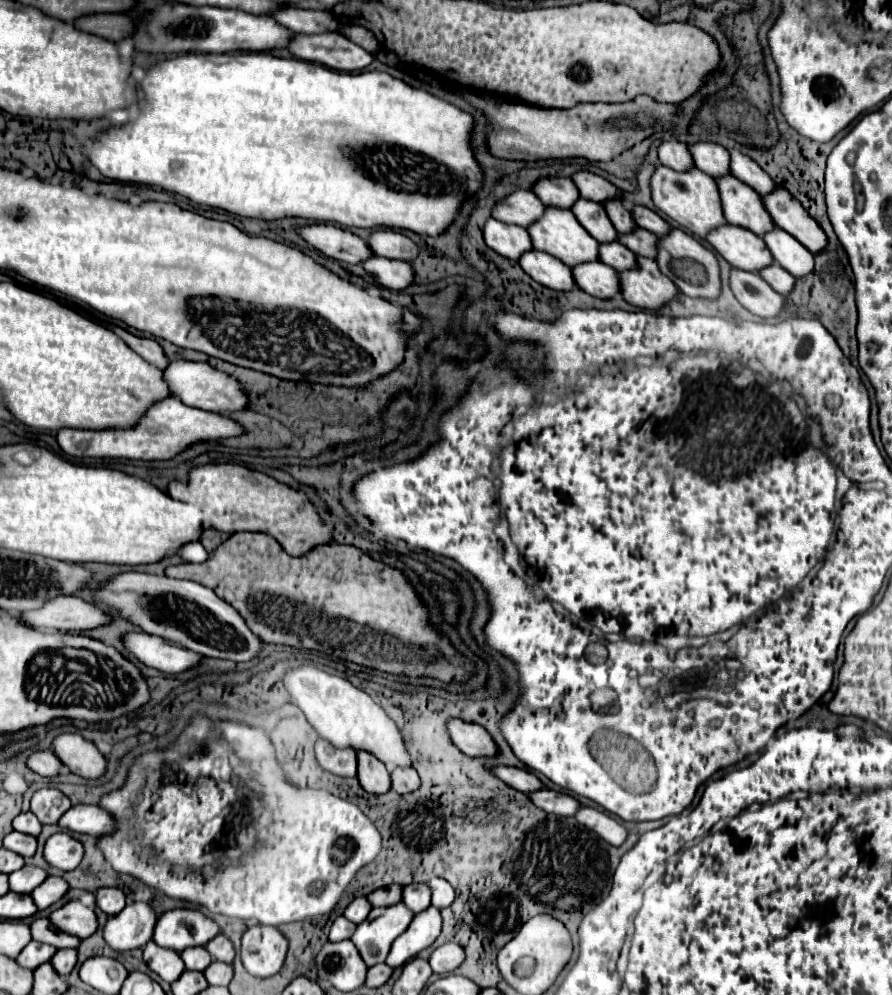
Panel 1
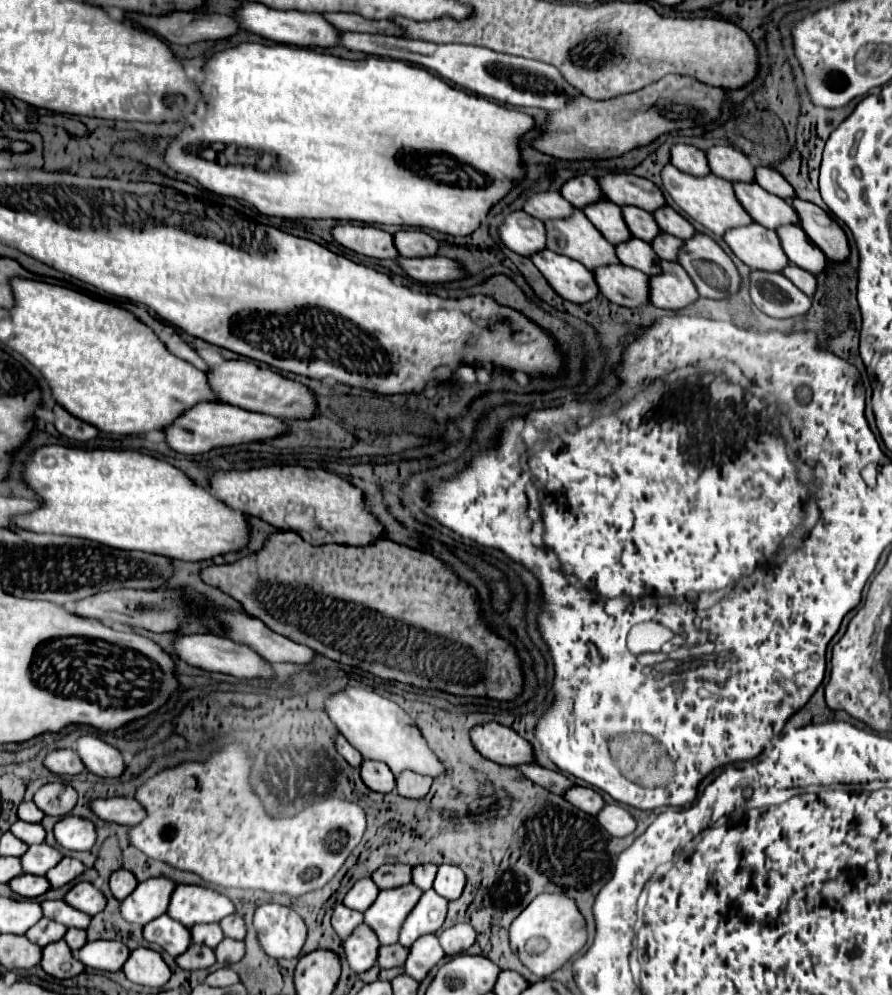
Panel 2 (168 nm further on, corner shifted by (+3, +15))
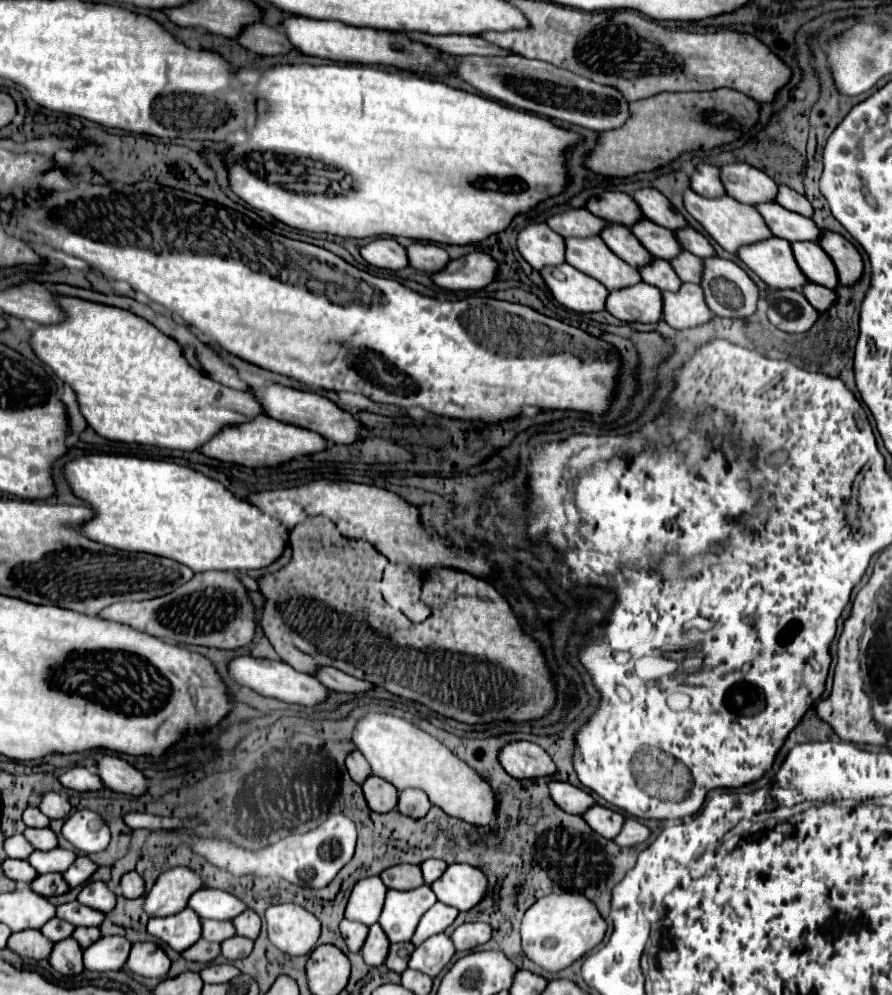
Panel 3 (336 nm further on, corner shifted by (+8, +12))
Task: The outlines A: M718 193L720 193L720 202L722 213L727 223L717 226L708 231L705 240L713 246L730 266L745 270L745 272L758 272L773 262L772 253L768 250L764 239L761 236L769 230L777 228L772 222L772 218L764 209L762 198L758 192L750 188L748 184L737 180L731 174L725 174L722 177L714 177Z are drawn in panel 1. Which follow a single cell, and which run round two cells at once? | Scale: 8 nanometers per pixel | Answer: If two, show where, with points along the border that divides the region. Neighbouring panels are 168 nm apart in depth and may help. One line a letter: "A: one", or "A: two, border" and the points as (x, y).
A: two, border (727, 223), (741, 225), (760, 237)

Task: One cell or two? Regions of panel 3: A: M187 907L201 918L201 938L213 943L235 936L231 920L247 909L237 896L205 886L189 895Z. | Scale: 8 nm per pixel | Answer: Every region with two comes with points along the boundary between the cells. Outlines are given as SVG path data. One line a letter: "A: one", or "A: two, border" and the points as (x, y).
A: two, border (201, 919), (216, 919), (230, 920)

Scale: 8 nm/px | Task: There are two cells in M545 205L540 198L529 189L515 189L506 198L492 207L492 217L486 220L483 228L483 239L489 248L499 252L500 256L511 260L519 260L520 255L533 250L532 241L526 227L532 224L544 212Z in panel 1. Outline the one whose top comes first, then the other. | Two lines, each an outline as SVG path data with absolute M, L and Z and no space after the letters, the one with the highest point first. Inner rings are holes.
M515 189L492 207L492 217L506 224L527 227L541 216L545 205L529 189Z
M490 217L483 230L485 243L494 252L499 252L500 256L517 261L522 253L533 250L526 227L506 224Z

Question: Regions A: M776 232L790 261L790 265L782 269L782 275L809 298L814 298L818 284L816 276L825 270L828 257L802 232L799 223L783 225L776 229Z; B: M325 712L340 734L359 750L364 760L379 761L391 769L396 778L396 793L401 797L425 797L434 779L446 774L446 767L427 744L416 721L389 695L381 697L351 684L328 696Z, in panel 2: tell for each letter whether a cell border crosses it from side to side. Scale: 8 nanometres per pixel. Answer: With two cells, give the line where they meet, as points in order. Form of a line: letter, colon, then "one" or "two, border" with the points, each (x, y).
A: two, border (790, 264), (796, 264), (816, 275)
B: two, border (397, 778), (407, 769), (428, 775), (433, 780)

